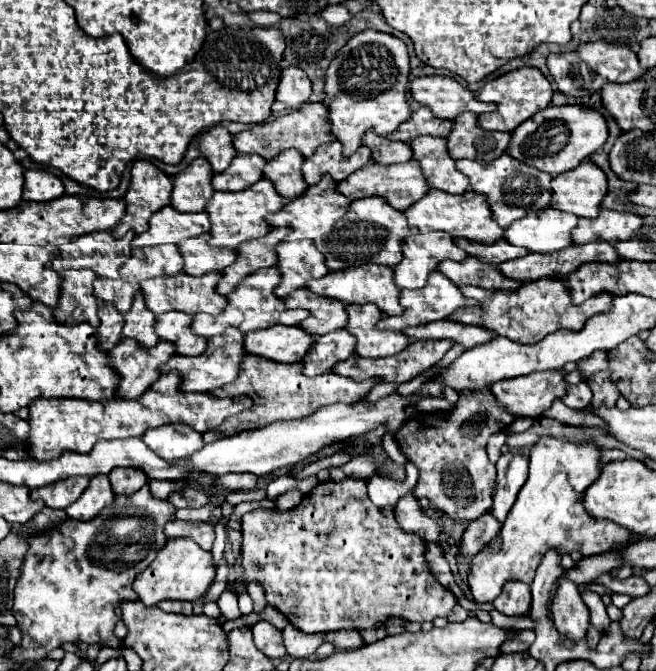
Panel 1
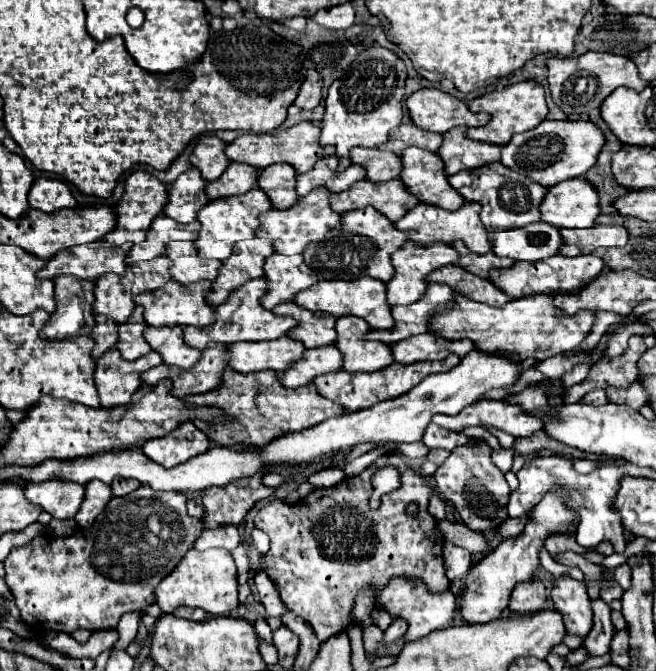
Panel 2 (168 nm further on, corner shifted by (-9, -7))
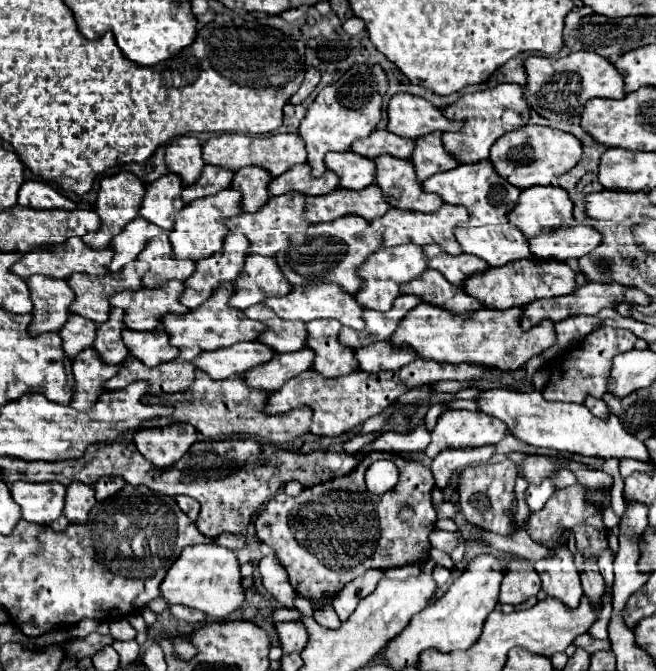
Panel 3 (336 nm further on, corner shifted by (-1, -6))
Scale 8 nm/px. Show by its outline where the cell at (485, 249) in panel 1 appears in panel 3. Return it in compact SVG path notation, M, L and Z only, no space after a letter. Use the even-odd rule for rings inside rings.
M431 244L425 248L425 256L429 258L429 268L441 270L449 282L455 286L461 286L471 274L483 272L489 268L489 264L481 258L475 258L473 254L447 254L439 244Z

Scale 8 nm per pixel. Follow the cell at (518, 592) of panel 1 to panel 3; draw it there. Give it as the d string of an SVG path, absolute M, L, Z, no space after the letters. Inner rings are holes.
M511 560L511 562L507 562L505 570L507 570L507 574L503 578L501 596L499 596L501 604L519 606L527 598L539 594L541 582L537 578L537 570L533 570L533 566L529 562Z

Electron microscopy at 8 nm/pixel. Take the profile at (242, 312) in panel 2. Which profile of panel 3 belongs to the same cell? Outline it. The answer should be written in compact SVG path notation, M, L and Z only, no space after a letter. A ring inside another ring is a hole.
M223 282L207 302L189 310L189 314L185 314L185 318L177 318L177 314L169 314L169 318L165 318L163 328L169 334L169 340L173 342L173 346L177 346L177 348L199 346L201 350L217 350L217 348L225 348L225 346L231 346L237 342L257 340L259 334L265 330L265 324L261 324L257 320L247 320L241 310L231 308L229 298L233 296L233 292L235 292L233 282Z

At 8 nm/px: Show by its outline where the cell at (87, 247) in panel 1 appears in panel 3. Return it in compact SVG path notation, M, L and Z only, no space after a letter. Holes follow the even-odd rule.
M69 238L69 242L63 242L61 246L53 246L49 250L33 250L33 252L25 254L17 264L11 266L11 270L25 280L33 274L45 274L45 276L53 276L53 278L69 278L75 272L87 272L87 274L103 276L103 274L107 274L107 266L109 266L111 258L113 258L111 248L95 250L95 248L87 246L81 238Z

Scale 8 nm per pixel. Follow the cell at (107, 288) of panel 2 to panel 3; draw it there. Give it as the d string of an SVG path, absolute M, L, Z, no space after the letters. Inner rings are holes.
M77 272L67 282L69 286L73 286L73 292L77 294L73 306L69 306L73 314L81 314L97 324L109 320L111 304L109 304L109 296L105 294L105 288L99 276Z

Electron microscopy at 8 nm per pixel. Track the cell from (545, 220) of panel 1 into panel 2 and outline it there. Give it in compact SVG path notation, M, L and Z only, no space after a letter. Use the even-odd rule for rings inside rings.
M543 221L515 231L493 231L489 233L489 239L495 255L513 261L541 261L553 257L559 253L559 245L563 243L559 229Z

